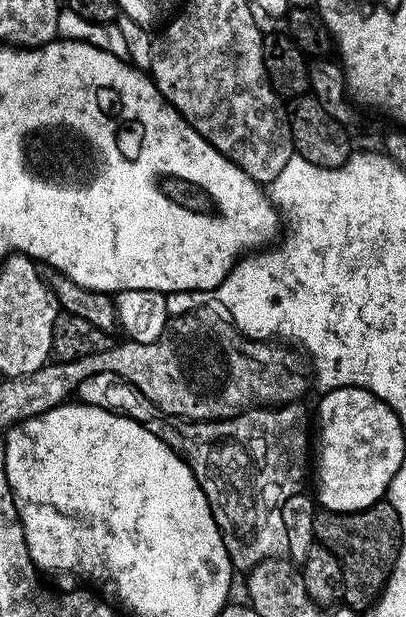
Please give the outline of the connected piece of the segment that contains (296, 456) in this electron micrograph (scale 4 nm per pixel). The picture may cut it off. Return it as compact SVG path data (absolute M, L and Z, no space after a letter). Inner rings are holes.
M99 372L95 376L87 376L87 380L83 380L83 382L79 384L75 394L82 402L86 402L92 406L98 406L104 410L110 410L116 414L126 414L128 418L134 418L134 420L141 423L142 426L146 426L151 432L155 432L155 436L162 438L171 449L176 450L177 453L180 454L181 458L191 468L195 480L199 480L199 484L207 496L207 500L211 504L211 512L215 516L215 524L223 536L223 544L227 548L229 559L233 561L233 565L238 571L242 570L242 572L248 572L252 570L254 566L258 566L263 559L275 558L286 553L287 531L283 528L283 512L281 511L281 505L285 502L288 495L298 493L299 486L297 486L297 481L304 476L305 465L307 465L308 462L310 465L311 462L311 446L309 450L309 426L311 430L311 418L310 415L309 418L305 415L305 410L301 407L302 403L300 401L282 404L276 408L250 408L244 410L241 414L235 415L234 418L223 418L219 422L195 422L192 420L178 420L168 414L162 414L156 406L149 405L149 401L145 399L143 392L139 392L127 380L123 380L118 374L112 374L111 372Z

